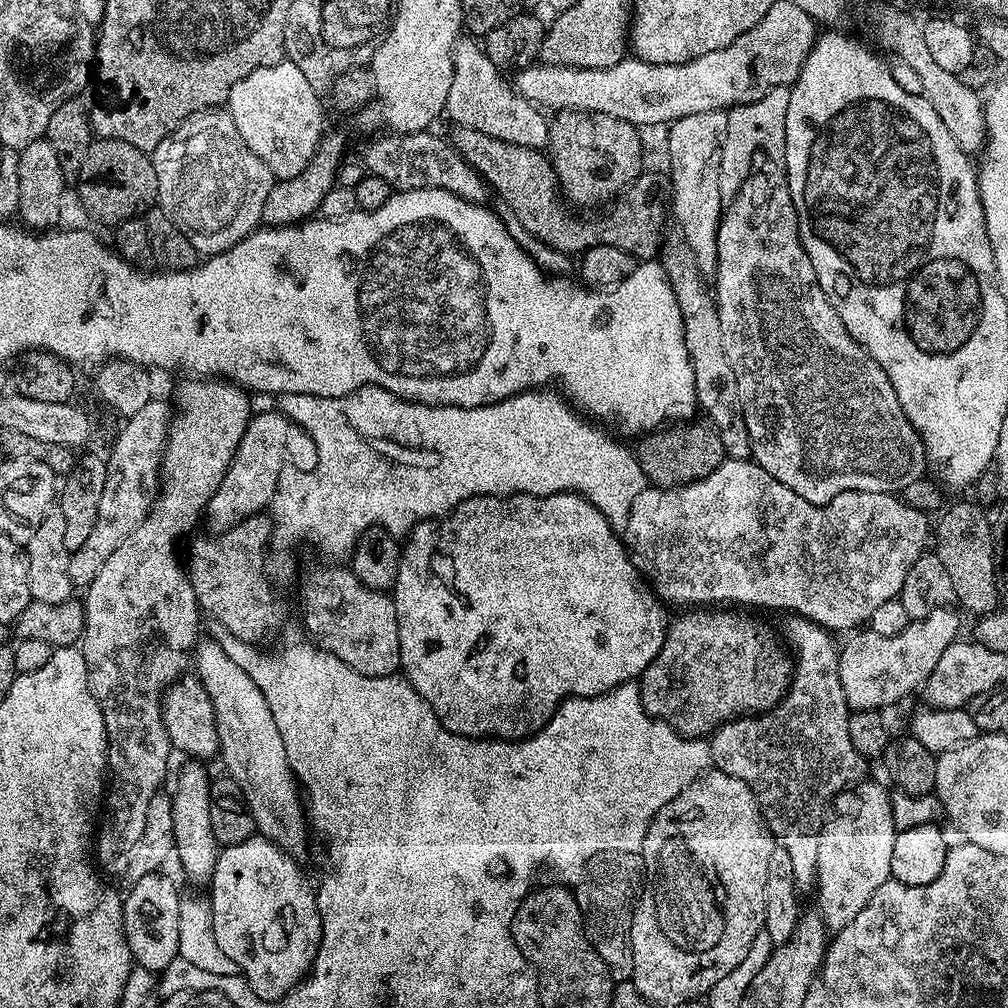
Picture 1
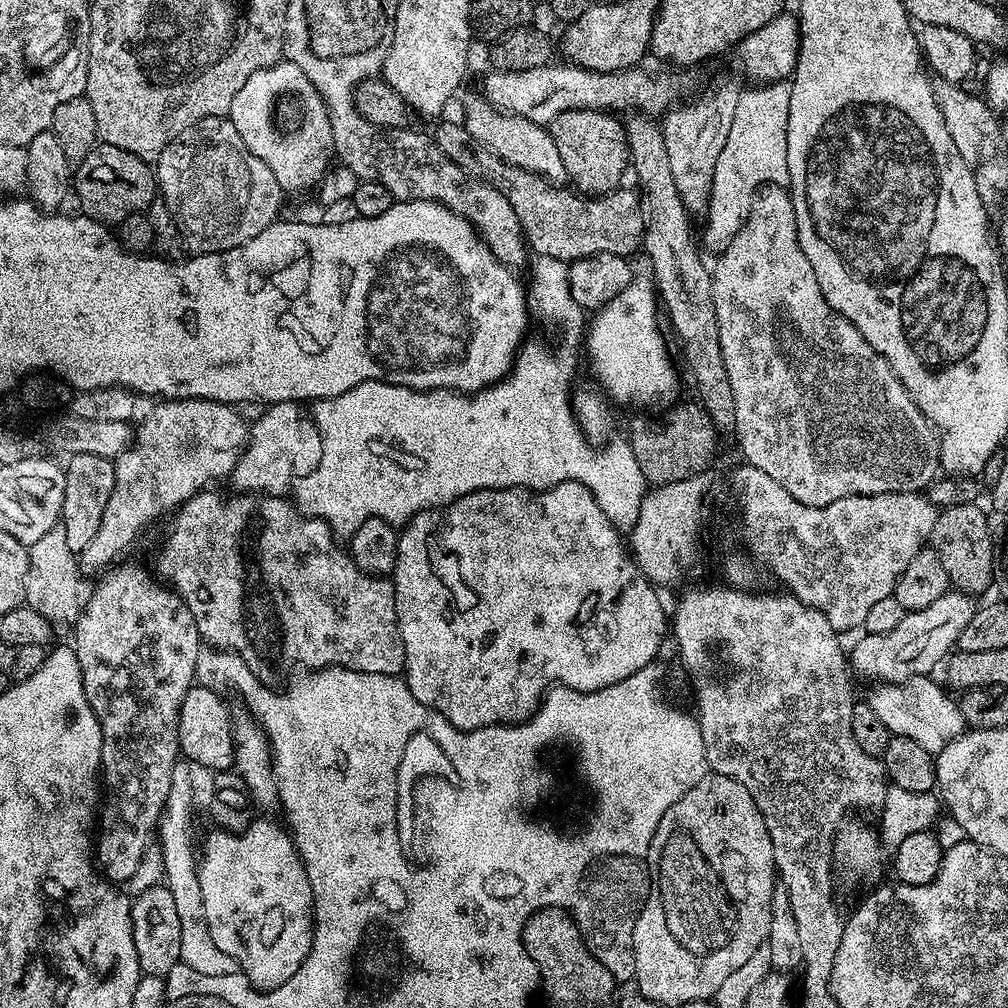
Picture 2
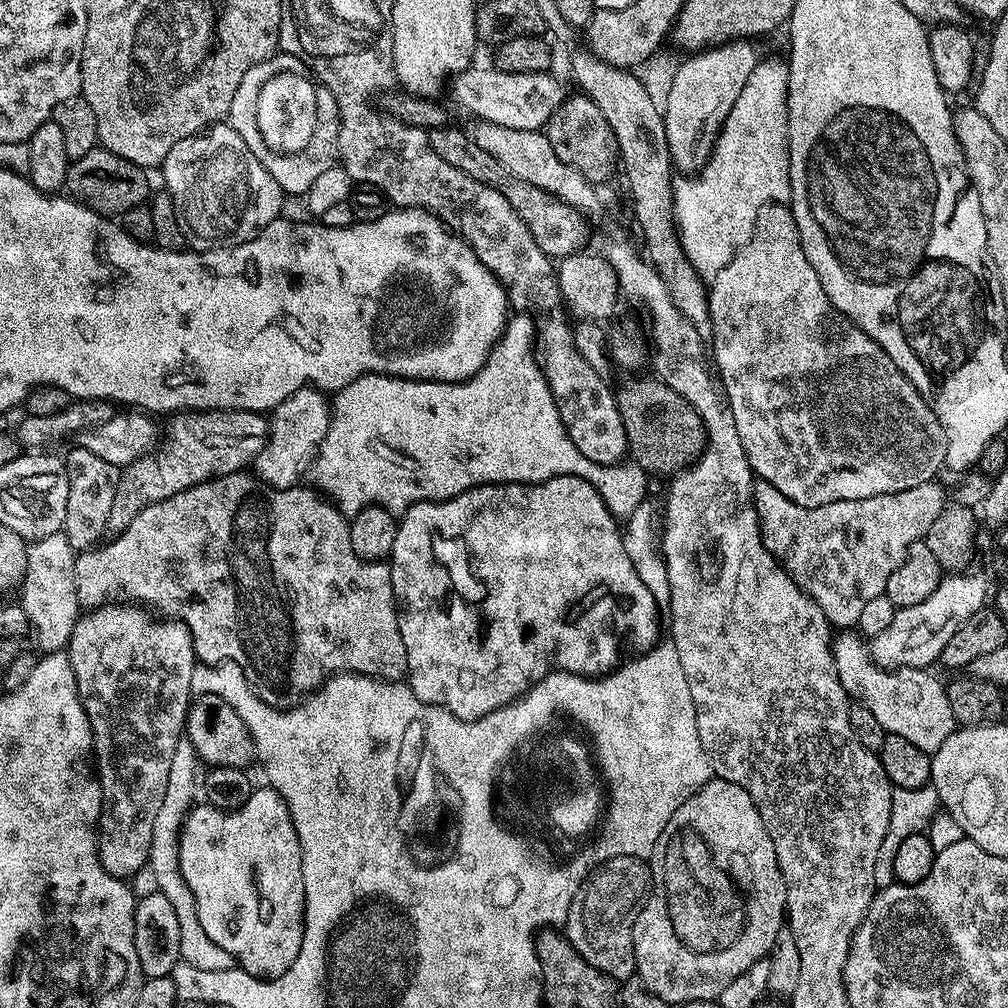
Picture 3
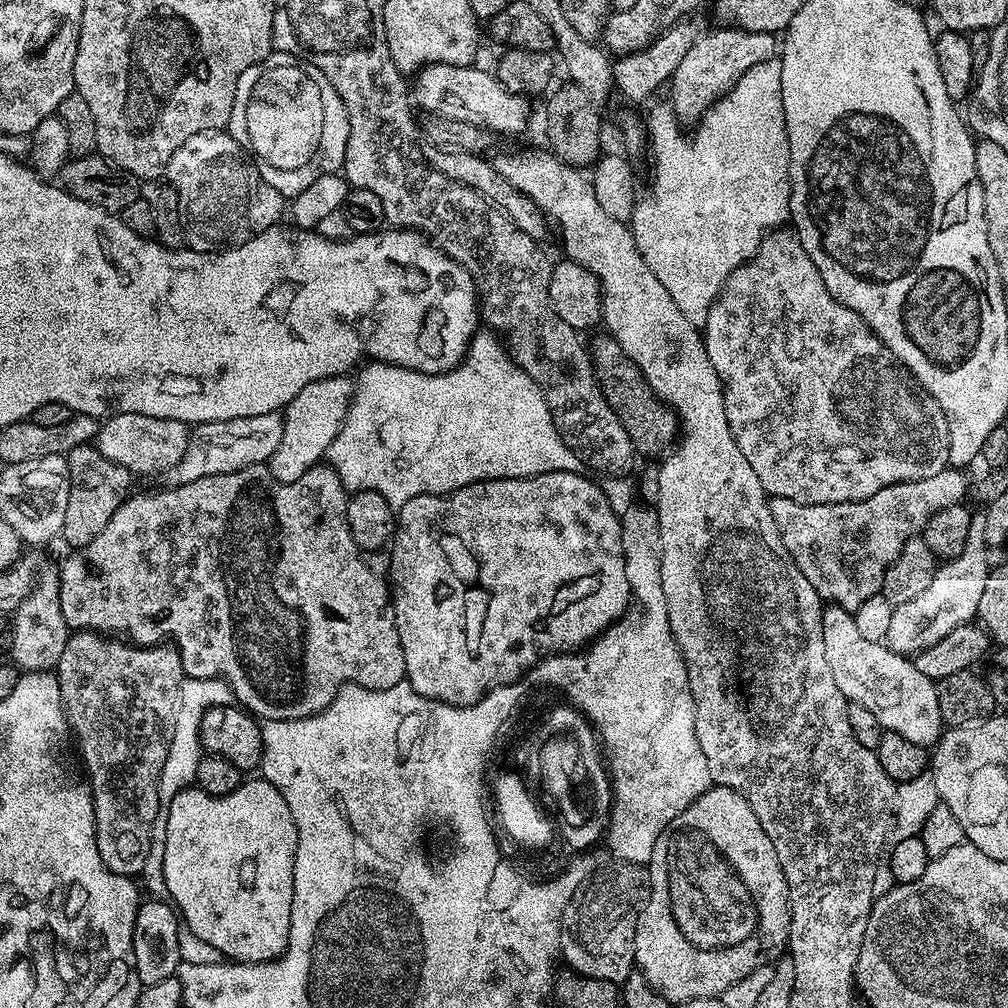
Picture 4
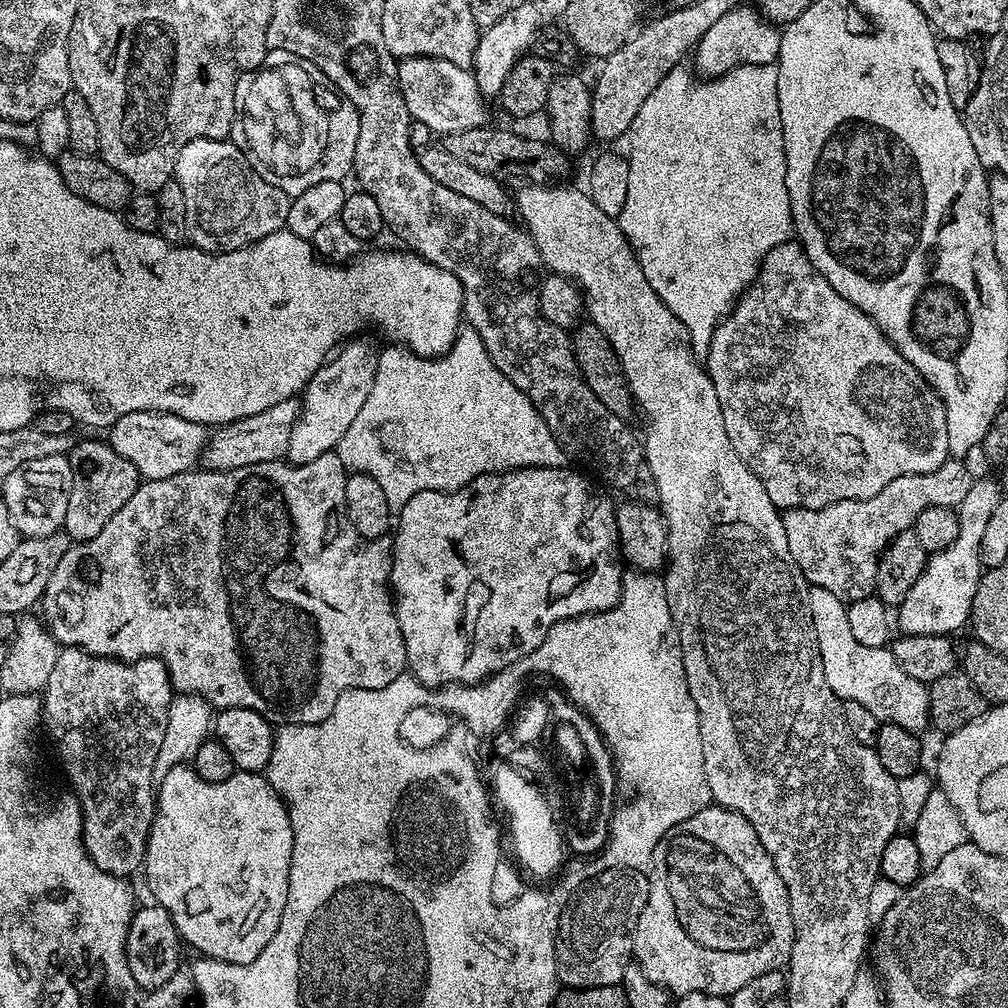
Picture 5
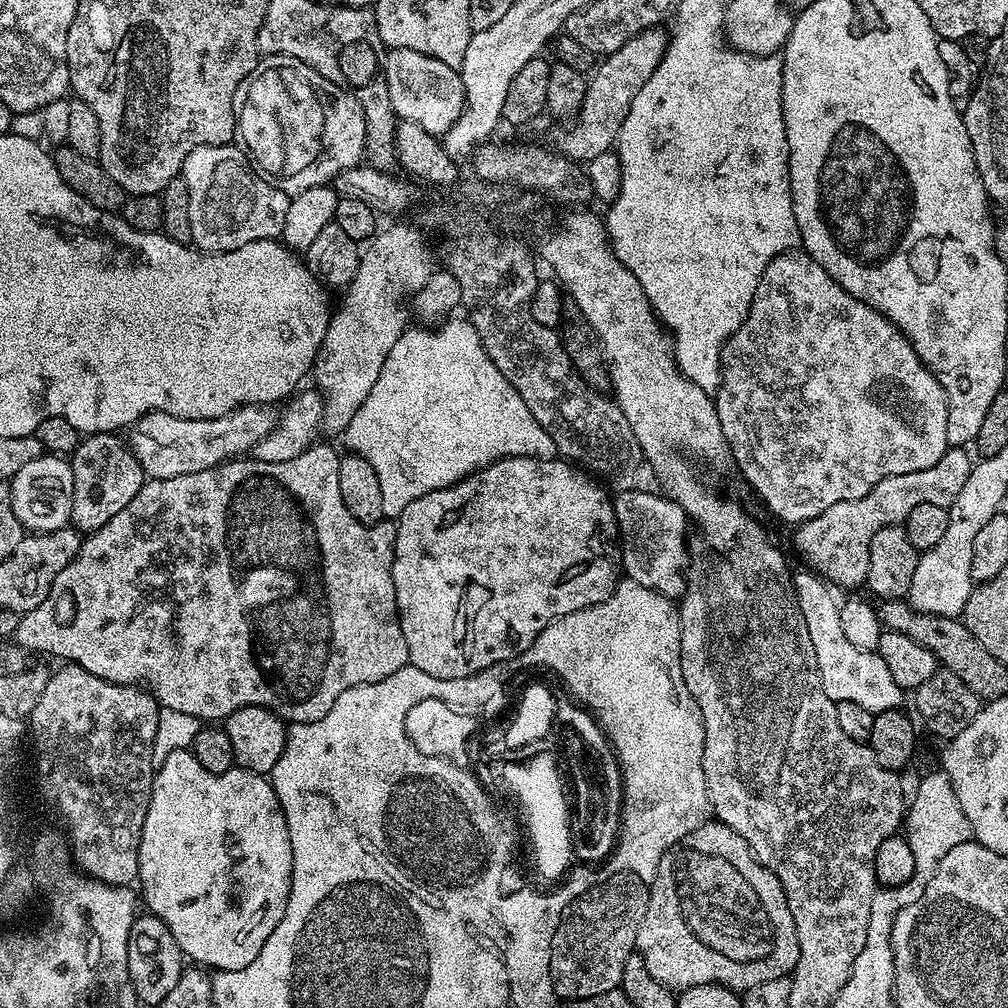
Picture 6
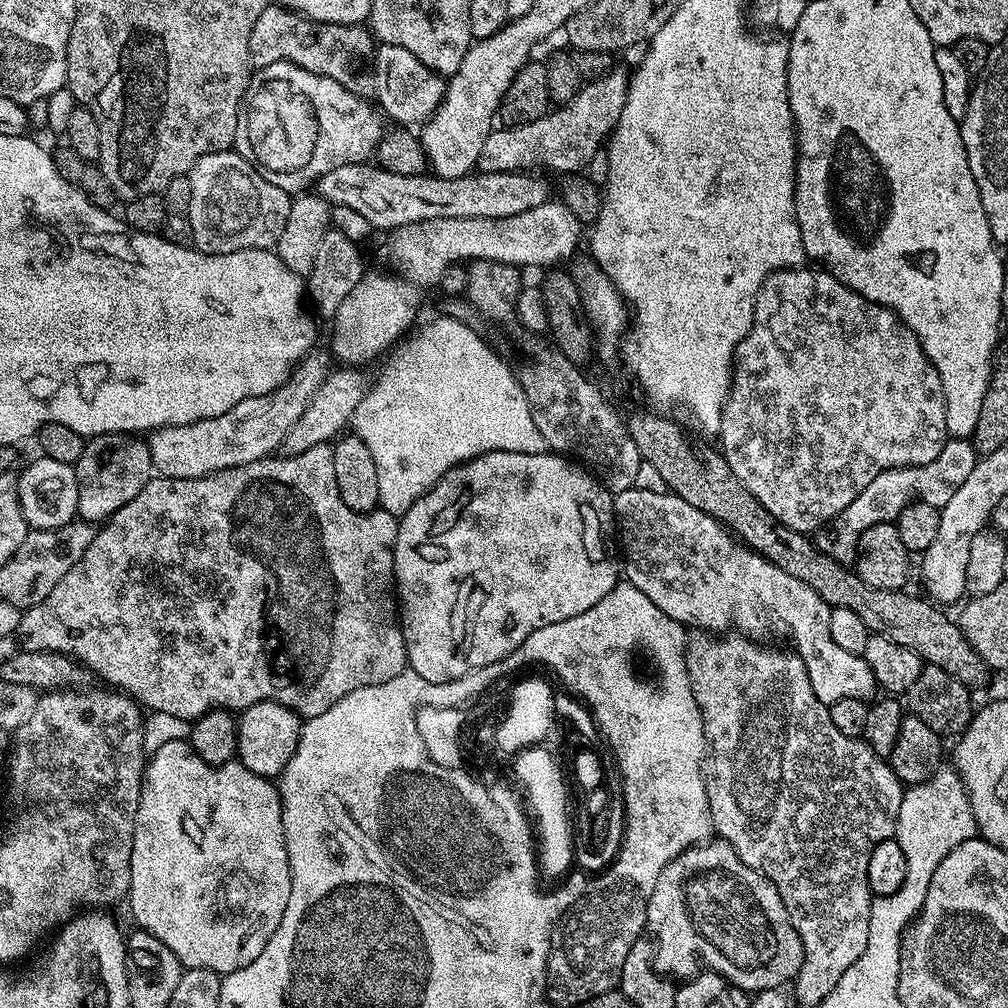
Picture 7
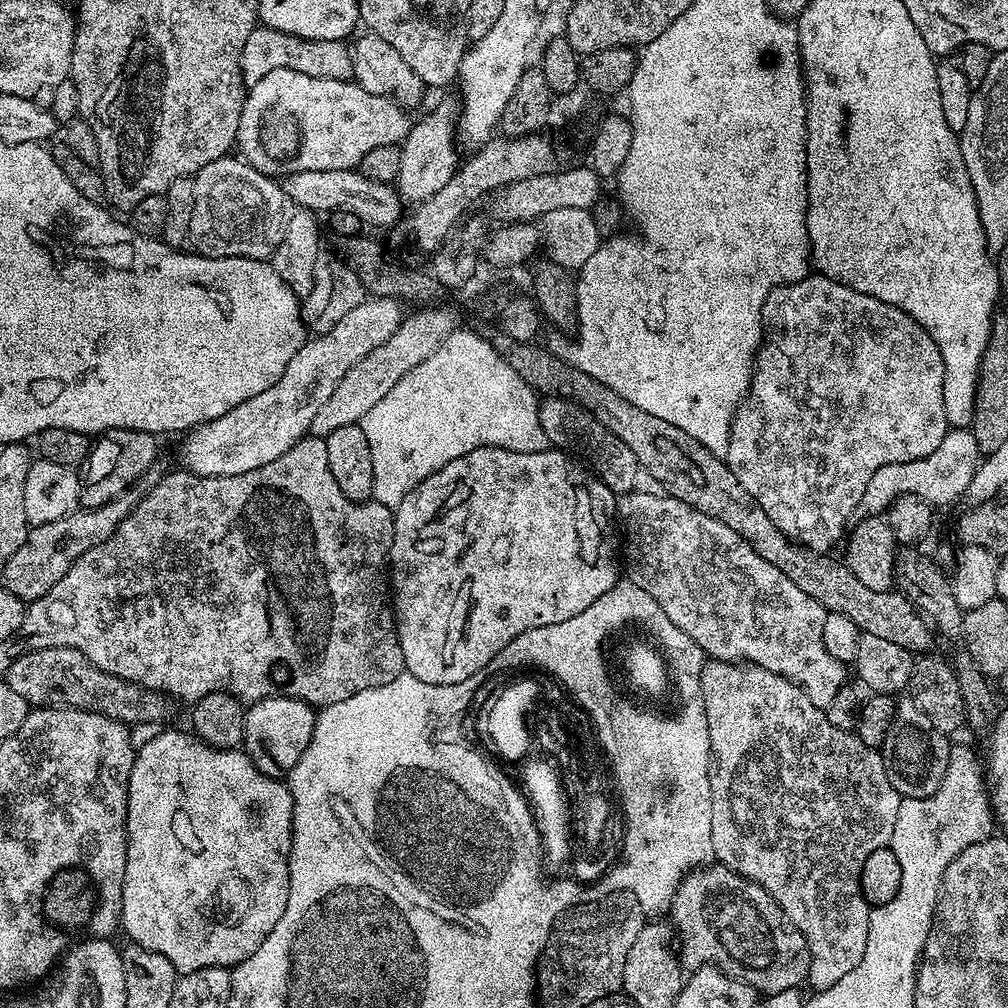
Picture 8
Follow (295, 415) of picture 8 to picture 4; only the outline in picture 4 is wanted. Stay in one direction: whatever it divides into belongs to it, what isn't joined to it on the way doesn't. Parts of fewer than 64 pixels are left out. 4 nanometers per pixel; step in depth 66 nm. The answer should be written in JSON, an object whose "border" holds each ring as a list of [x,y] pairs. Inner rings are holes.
{"border":[[[118,412],[101,423],[94,447],[102,454],[106,454],[110,462],[118,462],[118,466],[126,466],[126,470],[137,477],[152,476],[155,472],[167,473],[169,468],[179,462],[182,454],[186,454],[189,435],[189,425],[182,423],[181,420]]]}

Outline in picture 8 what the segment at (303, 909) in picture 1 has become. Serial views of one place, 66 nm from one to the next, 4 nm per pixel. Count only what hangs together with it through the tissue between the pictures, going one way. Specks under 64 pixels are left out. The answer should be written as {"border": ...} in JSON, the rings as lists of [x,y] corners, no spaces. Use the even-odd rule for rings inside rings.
{"border":[[[162,730],[156,738],[139,745],[136,761],[130,770],[128,779],[128,817],[126,818],[128,845],[126,846],[126,878],[122,886],[122,910],[120,924],[122,932],[129,937],[131,943],[142,946],[146,950],[154,950],[162,954],[162,958],[170,958],[177,973],[183,974],[202,970],[203,968],[227,968],[240,964],[278,926],[278,918],[282,918],[282,910],[286,910],[286,898],[290,898],[290,874],[288,859],[292,849],[292,795],[283,779],[262,774],[254,766],[247,752],[231,748],[211,748],[197,738],[191,731],[168,732]]]}

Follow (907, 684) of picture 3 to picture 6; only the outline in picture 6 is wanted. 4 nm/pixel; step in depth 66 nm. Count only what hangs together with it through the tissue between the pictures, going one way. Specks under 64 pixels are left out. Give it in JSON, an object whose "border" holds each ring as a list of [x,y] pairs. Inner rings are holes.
{"border":[[[808,570],[803,571],[797,571],[794,576],[796,603],[800,605],[806,630],[810,630],[810,642],[814,646],[814,658],[824,693],[831,700],[858,702],[858,706],[873,714],[900,708],[906,692],[891,676],[886,662],[877,651],[858,650],[858,646],[847,640],[846,634],[842,634],[840,604],[832,597],[833,589],[821,577]]]}

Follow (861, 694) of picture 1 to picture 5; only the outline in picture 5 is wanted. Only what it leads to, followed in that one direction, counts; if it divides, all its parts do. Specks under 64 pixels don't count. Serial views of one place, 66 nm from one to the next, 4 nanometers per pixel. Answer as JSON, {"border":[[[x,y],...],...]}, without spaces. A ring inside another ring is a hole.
{"border":[[[973,479],[970,490],[966,493],[966,498],[962,498],[962,502],[956,508],[958,536],[954,538],[954,542],[950,542],[950,546],[946,546],[940,552],[933,552],[929,555],[928,563],[924,565],[918,582],[914,582],[914,586],[910,586],[910,594],[906,594],[906,598],[898,606],[898,612],[900,612],[900,624],[898,620],[898,628],[903,635],[947,636],[955,634],[954,632],[958,631],[963,624],[965,627],[969,623],[974,594],[978,590],[978,582],[982,575],[982,565],[980,563],[982,534],[986,530],[986,522],[990,518],[991,512],[994,511],[994,506],[998,506],[998,502],[1001,499],[1000,485],[995,479]]]}

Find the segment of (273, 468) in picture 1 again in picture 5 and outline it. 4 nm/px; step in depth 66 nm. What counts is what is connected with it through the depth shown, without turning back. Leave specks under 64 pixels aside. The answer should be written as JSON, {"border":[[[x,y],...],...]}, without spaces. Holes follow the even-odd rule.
{"border":[[[352,338],[341,343],[335,349],[334,355],[325,360],[321,368],[310,378],[300,400],[300,417],[294,422],[294,430],[290,434],[290,446],[286,453],[287,463],[314,462],[314,458],[322,458],[322,454],[339,449],[346,430],[350,430],[354,418],[358,418],[358,410],[362,410],[362,402],[366,402],[366,394],[370,394],[370,386],[374,384],[378,355],[375,347],[372,349],[366,341],[360,339]]]}

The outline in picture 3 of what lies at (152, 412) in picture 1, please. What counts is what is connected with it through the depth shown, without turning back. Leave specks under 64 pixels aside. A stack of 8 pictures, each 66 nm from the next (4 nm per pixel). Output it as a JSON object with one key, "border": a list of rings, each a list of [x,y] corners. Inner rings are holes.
{"border":[[[181,412],[168,424],[168,437],[148,455],[121,471],[116,481],[114,506],[110,506],[109,529],[118,533],[146,506],[174,498],[195,484],[231,472],[243,472],[268,444],[270,420],[259,412]]]}

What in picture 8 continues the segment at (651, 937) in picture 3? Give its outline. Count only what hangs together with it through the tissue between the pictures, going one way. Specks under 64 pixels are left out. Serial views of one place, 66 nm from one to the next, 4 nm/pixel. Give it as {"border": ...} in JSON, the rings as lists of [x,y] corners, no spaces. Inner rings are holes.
{"border":[[[719,862],[701,866],[685,876],[670,901],[670,923],[678,941],[678,955],[689,969],[720,968],[727,976],[746,982],[757,993],[771,994],[800,988],[808,979],[810,950],[806,938],[788,921],[786,914],[762,886],[732,872]]]}

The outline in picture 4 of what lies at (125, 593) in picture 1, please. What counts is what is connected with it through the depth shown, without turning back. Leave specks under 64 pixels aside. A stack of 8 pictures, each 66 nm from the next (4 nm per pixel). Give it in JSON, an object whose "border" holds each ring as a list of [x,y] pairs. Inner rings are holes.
{"border":[[[76,630],[71,633],[66,642],[66,650],[62,650],[62,658],[58,658],[54,675],[62,690],[64,712],[68,715],[68,727],[71,728],[75,747],[78,749],[79,759],[82,761],[83,771],[86,773],[88,785],[92,788],[94,802],[94,818],[96,819],[96,841],[98,854],[102,854],[102,862],[114,874],[139,877],[146,866],[147,855],[151,850],[151,826],[157,816],[161,815],[162,805],[159,798],[159,780],[162,768],[166,763],[170,742],[174,733],[175,715],[178,714],[179,688],[185,679],[184,667],[179,651],[172,646],[133,646],[120,638],[109,638],[98,632]]]}

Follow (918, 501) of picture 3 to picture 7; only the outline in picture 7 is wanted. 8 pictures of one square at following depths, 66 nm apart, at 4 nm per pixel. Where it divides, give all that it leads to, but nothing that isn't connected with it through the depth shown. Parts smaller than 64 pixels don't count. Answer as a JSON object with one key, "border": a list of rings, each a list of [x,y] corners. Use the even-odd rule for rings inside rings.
{"border":[[[949,438],[942,446],[942,454],[934,458],[934,462],[909,468],[891,468],[878,474],[878,478],[874,478],[874,482],[870,482],[870,486],[866,486],[866,490],[862,490],[862,494],[858,494],[858,498],[854,498],[854,502],[850,502],[850,506],[846,506],[846,510],[837,515],[827,529],[828,555],[839,564],[851,565],[856,559],[858,542],[862,534],[870,530],[870,526],[894,522],[900,517],[904,507],[916,500],[933,504],[938,509],[943,508],[946,502],[950,502],[950,498],[954,498],[958,486],[962,486],[962,482],[970,478],[970,470],[974,470],[977,459],[978,453],[972,447],[971,439]]]}

